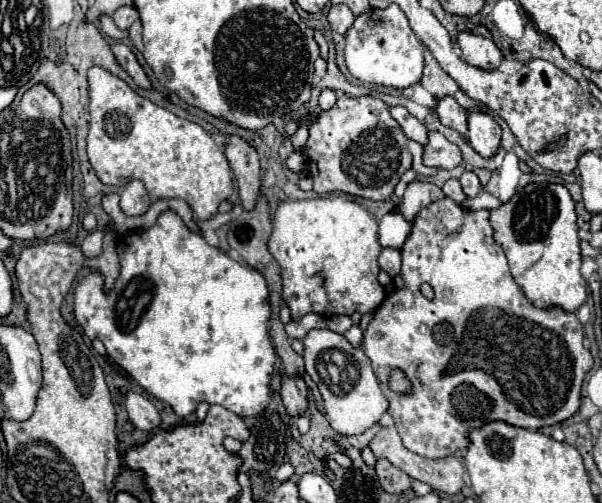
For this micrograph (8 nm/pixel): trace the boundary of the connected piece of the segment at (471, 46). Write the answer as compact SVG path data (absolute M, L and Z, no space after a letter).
M462 31L458 35L458 45L462 49L462 57L466 63L480 67L484 71L494 71L498 69L500 61L504 59L502 51L494 45L492 39L480 37L480 35L472 35L468 31Z

